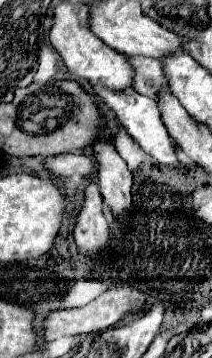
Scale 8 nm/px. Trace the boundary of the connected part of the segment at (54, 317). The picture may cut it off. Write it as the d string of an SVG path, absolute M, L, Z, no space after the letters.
M119 282L83 308L65 308L59 312L51 312L49 318L45 320L45 340L57 340L67 334L87 334L87 332L111 328L113 324L123 320L127 314L139 314L143 310L143 306L145 306L145 294L139 288Z

